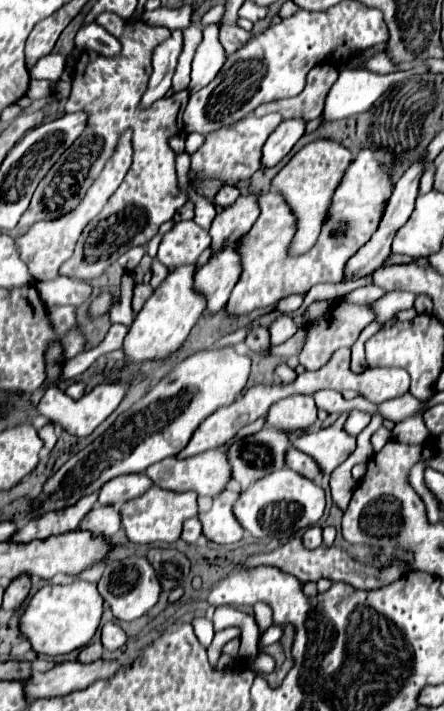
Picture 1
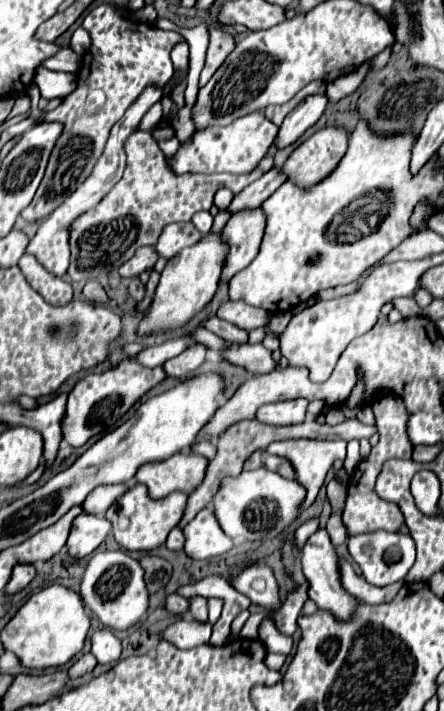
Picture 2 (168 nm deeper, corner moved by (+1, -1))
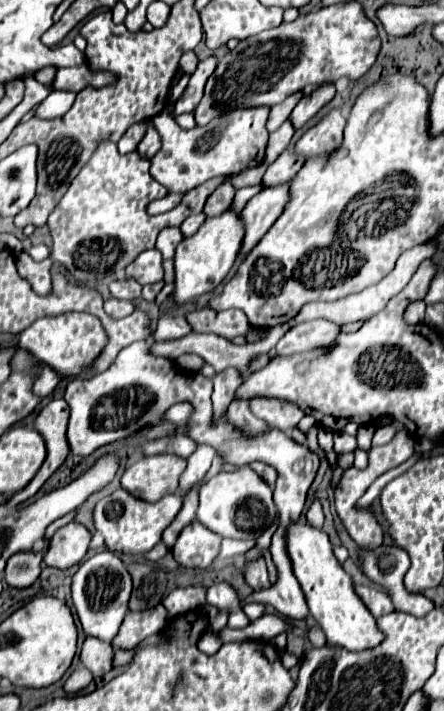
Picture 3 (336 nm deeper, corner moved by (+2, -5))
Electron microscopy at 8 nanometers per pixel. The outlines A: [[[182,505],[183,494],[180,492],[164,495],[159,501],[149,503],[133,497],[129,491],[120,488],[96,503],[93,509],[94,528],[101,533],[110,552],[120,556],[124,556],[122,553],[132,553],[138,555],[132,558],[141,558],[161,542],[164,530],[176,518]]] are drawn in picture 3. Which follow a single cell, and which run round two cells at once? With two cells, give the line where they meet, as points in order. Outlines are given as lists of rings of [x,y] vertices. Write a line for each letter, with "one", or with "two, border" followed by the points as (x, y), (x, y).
A: one

